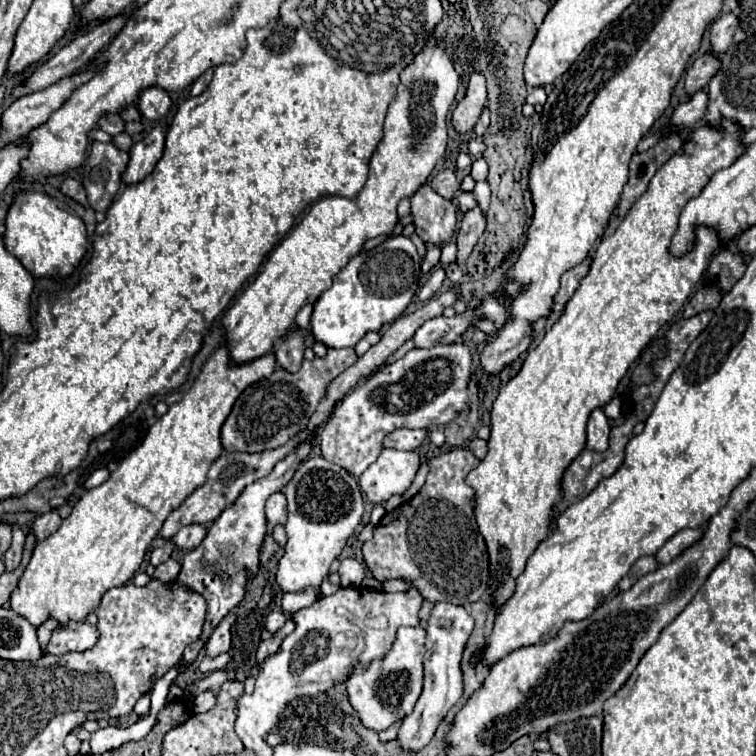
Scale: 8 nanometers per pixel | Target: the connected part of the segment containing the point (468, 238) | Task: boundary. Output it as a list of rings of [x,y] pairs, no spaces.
[[[475,207],[471,211],[465,213],[463,221],[461,221],[461,229],[457,233],[457,263],[465,263],[465,259],[471,255],[473,247],[477,245],[479,237],[485,231],[485,213]]]

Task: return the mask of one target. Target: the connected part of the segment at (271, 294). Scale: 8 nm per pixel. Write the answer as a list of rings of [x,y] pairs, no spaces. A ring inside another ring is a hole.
[[[431,37],[431,43],[427,43],[415,59],[401,71],[399,75],[399,87],[397,97],[389,107],[387,119],[385,119],[385,135],[381,143],[377,145],[375,153],[369,161],[369,177],[361,193],[355,201],[351,199],[329,199],[321,197],[315,201],[309,209],[309,213],[301,219],[301,223],[277,245],[277,249],[269,255],[267,263],[263,265],[263,271],[257,275],[257,279],[243,291],[243,295],[235,301],[235,305],[227,311],[223,317],[223,325],[227,329],[227,347],[231,353],[231,359],[235,363],[247,363],[251,359],[257,359],[273,349],[275,341],[283,337],[291,327],[297,311],[305,303],[315,303],[323,291],[327,291],[333,283],[333,277],[349,263],[351,257],[355,257],[367,239],[387,235],[393,231],[397,223],[397,203],[403,197],[415,195],[415,191],[427,181],[437,161],[445,155],[447,149],[447,111],[455,99],[459,77],[453,69],[453,63],[447,55],[447,51],[441,47],[443,37]]]

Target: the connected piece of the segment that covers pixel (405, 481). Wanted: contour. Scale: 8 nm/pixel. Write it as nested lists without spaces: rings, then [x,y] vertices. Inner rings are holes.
[[[383,449],[377,461],[359,477],[361,491],[371,503],[385,503],[391,495],[401,495],[409,489],[419,465],[417,451]]]

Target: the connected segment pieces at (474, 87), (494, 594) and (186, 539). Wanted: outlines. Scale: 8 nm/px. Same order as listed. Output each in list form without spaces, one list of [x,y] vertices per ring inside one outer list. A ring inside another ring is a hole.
[[[475,71],[475,73],[471,73],[465,99],[461,103],[457,103],[457,107],[453,111],[453,127],[459,133],[471,131],[475,127],[481,111],[485,109],[485,103],[487,103],[485,77]]]
[[[723,121],[723,129],[713,129],[709,125],[701,125],[697,127],[685,141],[683,145],[683,155],[673,155],[657,173],[655,177],[651,179],[647,191],[633,203],[631,211],[627,213],[627,217],[621,221],[621,225],[615,229],[615,233],[611,235],[605,235],[601,239],[601,243],[597,245],[597,251],[593,255],[593,263],[591,263],[591,271],[587,273],[585,279],[581,279],[581,285],[577,287],[575,295],[569,299],[569,303],[565,305],[565,313],[561,315],[561,319],[551,327],[551,331],[545,333],[543,341],[527,355],[521,371],[505,385],[501,387],[495,403],[493,403],[493,409],[491,409],[491,437],[489,437],[489,451],[485,455],[485,459],[467,475],[467,485],[475,489],[475,519],[477,519],[477,525],[479,525],[479,531],[485,539],[485,545],[487,545],[487,553],[489,553],[489,587],[487,587],[487,595],[489,595],[489,603],[493,605],[495,611],[501,611],[503,609],[503,603],[507,603],[507,599],[511,599],[511,595],[515,593],[515,579],[523,573],[523,567],[527,565],[527,559],[535,553],[535,547],[547,539],[547,535],[551,535],[551,531],[555,531],[555,503],[559,503],[559,499],[563,499],[563,471],[567,471],[567,467],[571,465],[571,461],[585,449],[585,443],[587,443],[587,419],[591,415],[593,409],[597,407],[603,407],[607,405],[611,399],[613,399],[613,393],[619,385],[619,381],[623,379],[623,375],[627,373],[629,365],[643,353],[643,349],[651,343],[653,337],[657,337],[659,329],[669,325],[677,311],[685,305],[685,301],[689,299],[689,295],[693,293],[693,287],[697,287],[697,283],[701,281],[701,275],[703,271],[707,269],[709,261],[711,261],[711,255],[719,249],[719,239],[717,235],[711,231],[711,229],[697,229],[697,243],[695,243],[695,249],[683,257],[673,257],[669,253],[669,243],[671,243],[671,237],[673,233],[677,231],[677,223],[679,223],[679,215],[683,211],[683,207],[687,205],[689,199],[697,197],[703,187],[707,185],[707,181],[713,177],[713,173],[719,171],[719,167],[729,167],[745,149],[739,145],[739,135],[741,135],[741,129],[731,123],[731,121]]]
[[[187,525],[187,527],[181,527],[179,533],[173,537],[175,545],[183,551],[191,551],[195,547],[199,547],[199,543],[207,537],[207,529],[205,525]]]

